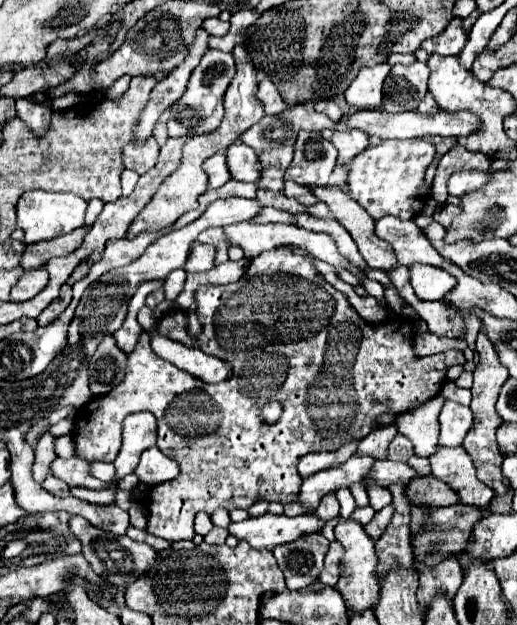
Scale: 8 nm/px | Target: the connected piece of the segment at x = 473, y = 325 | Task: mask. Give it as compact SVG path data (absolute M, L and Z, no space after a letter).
M456 310L456 312L460 312L462 316L464 316L464 322L466 322L466 344L468 344L468 348L470 350L474 350L476 336L478 336L478 332L480 332L480 320L474 316L474 310Z

